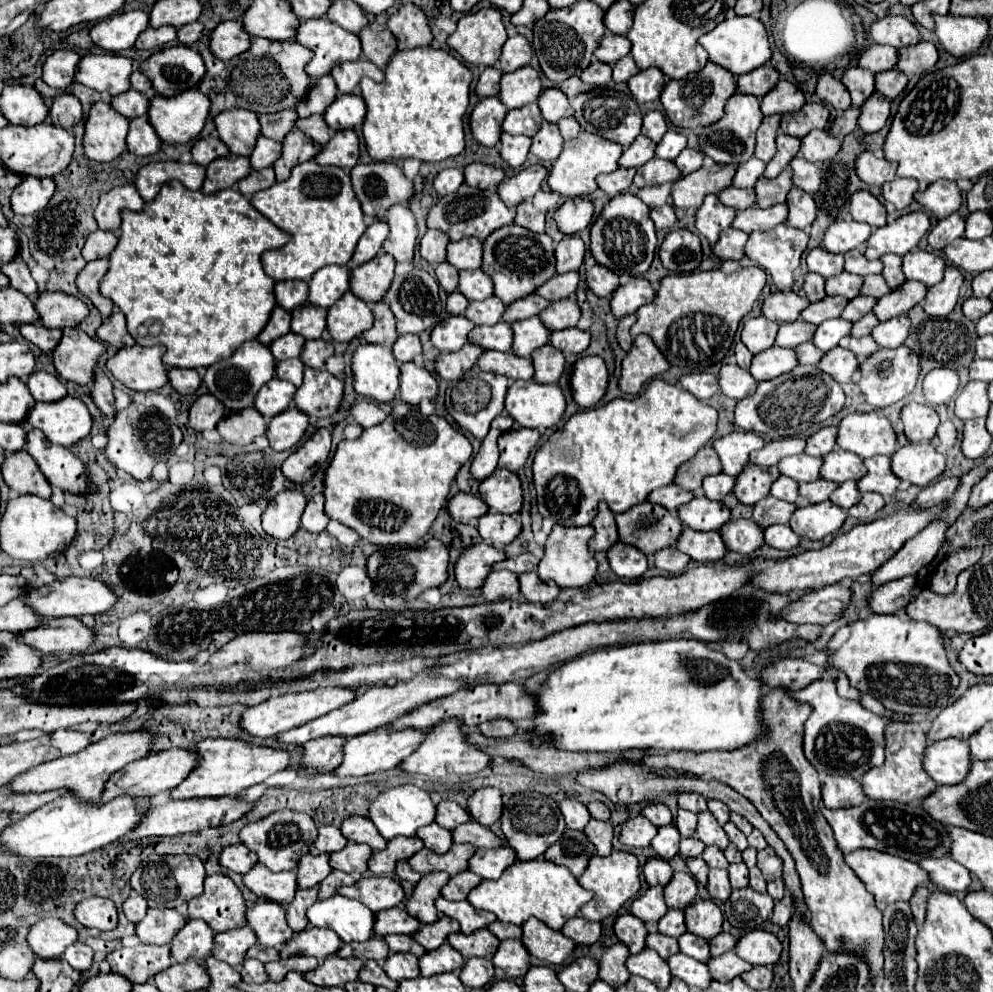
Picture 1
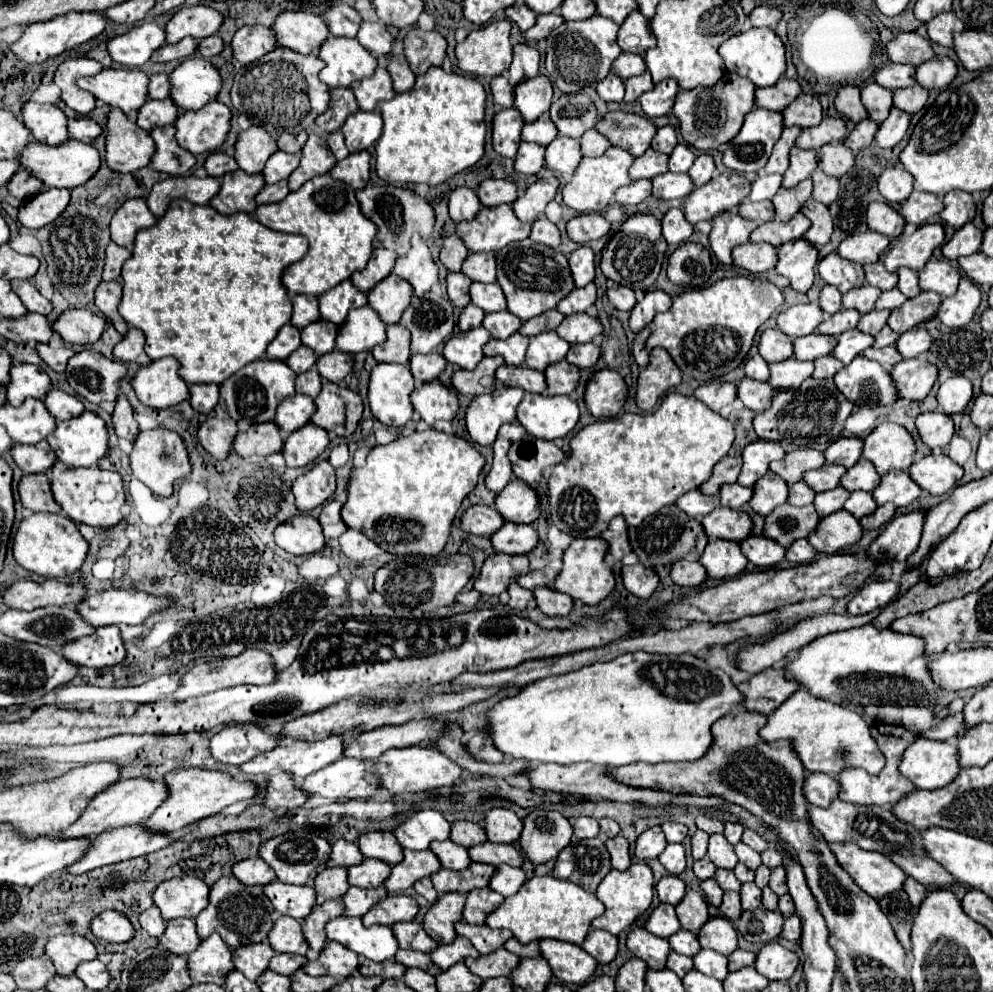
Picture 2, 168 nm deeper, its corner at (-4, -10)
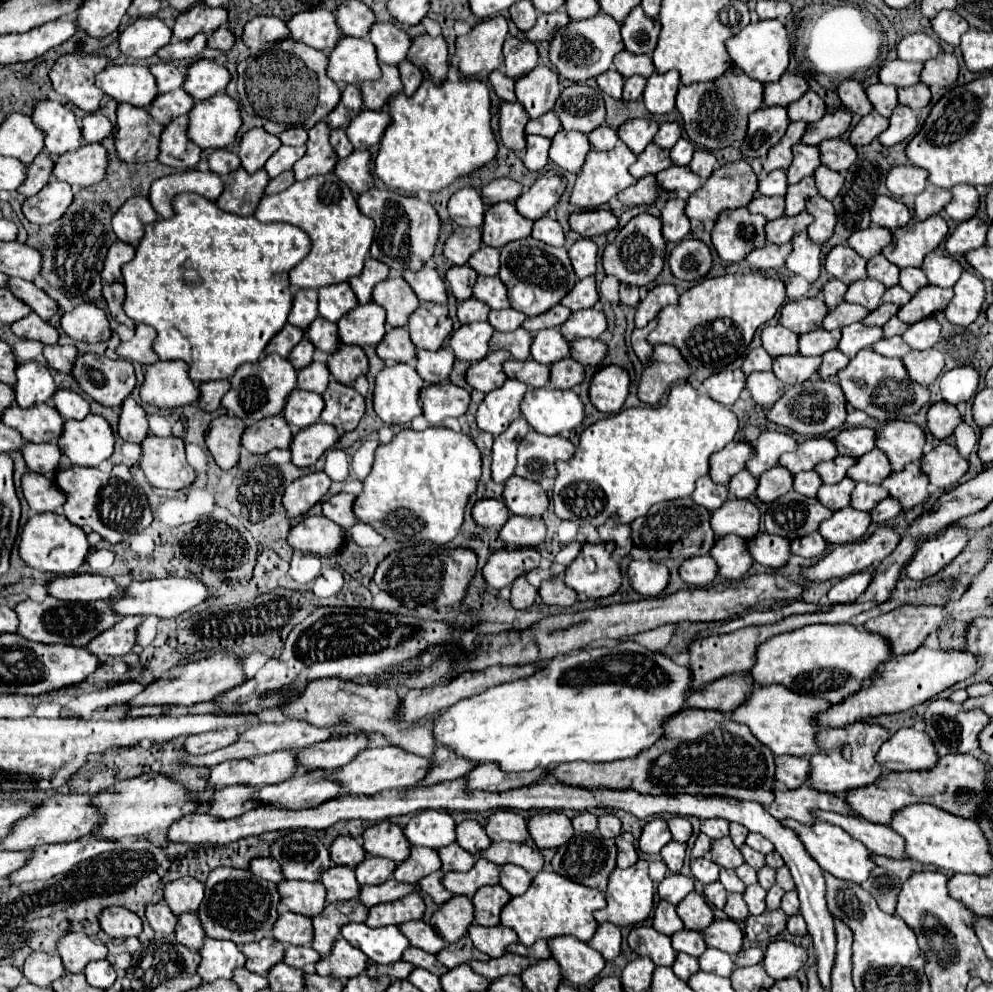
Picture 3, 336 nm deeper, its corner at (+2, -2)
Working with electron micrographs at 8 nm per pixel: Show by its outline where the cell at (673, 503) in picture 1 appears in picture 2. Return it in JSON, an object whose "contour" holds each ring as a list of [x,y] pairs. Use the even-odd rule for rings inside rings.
{"contour":[[[700,490],[696,492],[688,492],[684,494],[678,502],[676,502],[686,514],[690,514],[692,518],[704,518],[706,514],[710,514],[714,508],[720,506],[720,496],[708,496],[702,494]]]}

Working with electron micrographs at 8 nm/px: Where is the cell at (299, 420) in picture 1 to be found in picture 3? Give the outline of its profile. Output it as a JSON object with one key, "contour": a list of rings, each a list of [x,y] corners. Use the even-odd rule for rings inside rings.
{"contour":[[[316,422],[308,428],[302,428],[294,434],[290,444],[292,464],[296,466],[312,466],[328,448],[332,448],[338,440],[338,432],[334,426],[326,422]]]}

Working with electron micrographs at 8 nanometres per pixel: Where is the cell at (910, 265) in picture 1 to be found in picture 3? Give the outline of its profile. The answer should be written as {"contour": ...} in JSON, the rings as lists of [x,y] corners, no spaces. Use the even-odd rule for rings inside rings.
{"contour":[[[930,252],[922,264],[922,270],[926,272],[926,278],[930,284],[940,286],[940,288],[952,288],[960,274],[964,272],[962,264],[950,256],[938,254],[938,252]]]}

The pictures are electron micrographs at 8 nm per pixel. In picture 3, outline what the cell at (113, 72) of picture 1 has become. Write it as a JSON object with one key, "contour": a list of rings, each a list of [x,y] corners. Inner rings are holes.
{"contour":[[[110,64],[96,76],[98,88],[114,98],[138,108],[148,108],[158,96],[156,80],[146,66],[138,64]]]}

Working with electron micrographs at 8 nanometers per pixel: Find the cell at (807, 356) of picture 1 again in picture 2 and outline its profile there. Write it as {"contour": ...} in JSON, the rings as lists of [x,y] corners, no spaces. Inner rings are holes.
{"contour":[[[834,356],[818,358],[814,364],[816,364],[816,370],[812,374],[814,378],[804,380],[798,390],[780,390],[774,396],[772,406],[754,418],[754,430],[760,438],[780,442],[786,446],[814,446],[814,444],[830,444],[840,436],[854,404],[844,398],[844,394],[836,388],[832,380],[816,380],[816,378],[832,378],[836,372],[840,372],[840,368],[844,368],[844,364],[840,364],[840,360],[836,360]]]}

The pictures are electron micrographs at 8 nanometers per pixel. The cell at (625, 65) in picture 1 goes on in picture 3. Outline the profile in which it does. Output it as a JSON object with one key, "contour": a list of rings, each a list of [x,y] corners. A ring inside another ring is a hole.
{"contour":[[[630,76],[624,82],[624,100],[638,100],[644,92],[646,86],[646,78],[644,76]]]}

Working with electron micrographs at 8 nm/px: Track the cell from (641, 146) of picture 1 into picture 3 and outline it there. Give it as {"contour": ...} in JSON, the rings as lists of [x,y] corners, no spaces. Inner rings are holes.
{"contour":[[[648,144],[642,154],[638,154],[636,162],[630,166],[634,178],[642,178],[646,174],[656,174],[670,166],[670,150],[664,150],[656,144]]]}

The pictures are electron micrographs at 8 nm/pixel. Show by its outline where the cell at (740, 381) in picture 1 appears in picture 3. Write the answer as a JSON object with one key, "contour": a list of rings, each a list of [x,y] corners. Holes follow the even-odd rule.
{"contour":[[[752,372],[746,378],[746,390],[750,398],[760,406],[774,404],[782,396],[784,388],[786,386],[780,380],[776,380],[772,372]]]}

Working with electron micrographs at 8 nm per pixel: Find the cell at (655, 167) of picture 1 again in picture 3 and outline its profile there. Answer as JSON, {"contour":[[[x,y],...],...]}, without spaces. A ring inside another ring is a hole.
{"contour":[[[670,166],[662,172],[656,174],[656,180],[660,184],[660,188],[674,192],[674,190],[688,190],[688,192],[696,192],[698,186],[702,186],[700,178],[694,176],[694,172],[688,166]]]}

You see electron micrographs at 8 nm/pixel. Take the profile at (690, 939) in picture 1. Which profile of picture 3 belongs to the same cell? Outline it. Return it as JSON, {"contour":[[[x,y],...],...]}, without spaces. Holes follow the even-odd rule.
{"contour":[[[708,948],[698,958],[698,962],[700,962],[700,970],[706,970],[706,972],[712,972],[718,976],[730,976],[730,972],[734,970],[732,956],[722,950],[714,950],[714,948]]]}

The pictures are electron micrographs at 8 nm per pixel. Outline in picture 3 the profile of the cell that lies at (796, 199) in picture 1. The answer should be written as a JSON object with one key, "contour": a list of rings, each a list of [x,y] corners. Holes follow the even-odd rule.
{"contour":[[[814,196],[806,202],[806,212],[814,216],[814,222],[808,226],[808,236],[818,244],[826,242],[832,236],[834,224],[836,224],[834,206],[826,198]]]}

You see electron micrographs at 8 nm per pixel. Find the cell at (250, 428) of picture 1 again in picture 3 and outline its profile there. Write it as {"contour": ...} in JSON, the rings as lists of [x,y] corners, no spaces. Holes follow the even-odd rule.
{"contour":[[[280,414],[254,422],[242,434],[242,446],[252,454],[266,454],[274,448],[288,448],[290,440],[292,430]]]}

